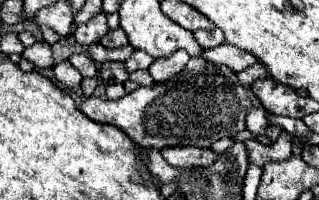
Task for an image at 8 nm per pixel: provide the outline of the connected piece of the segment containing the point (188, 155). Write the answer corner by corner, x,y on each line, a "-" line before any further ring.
169,147
161,153
171,167
181,167
181,169
209,167
217,159
215,151
199,149
199,147

